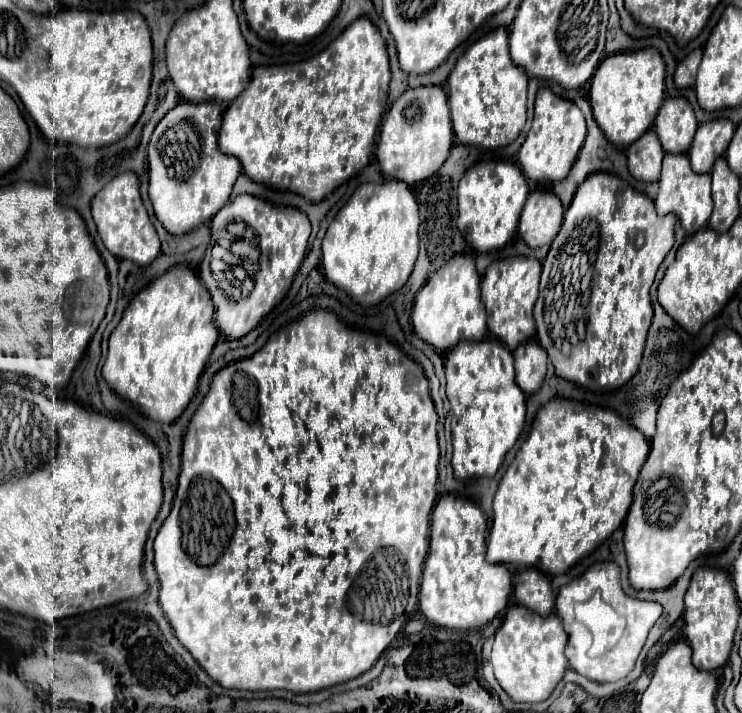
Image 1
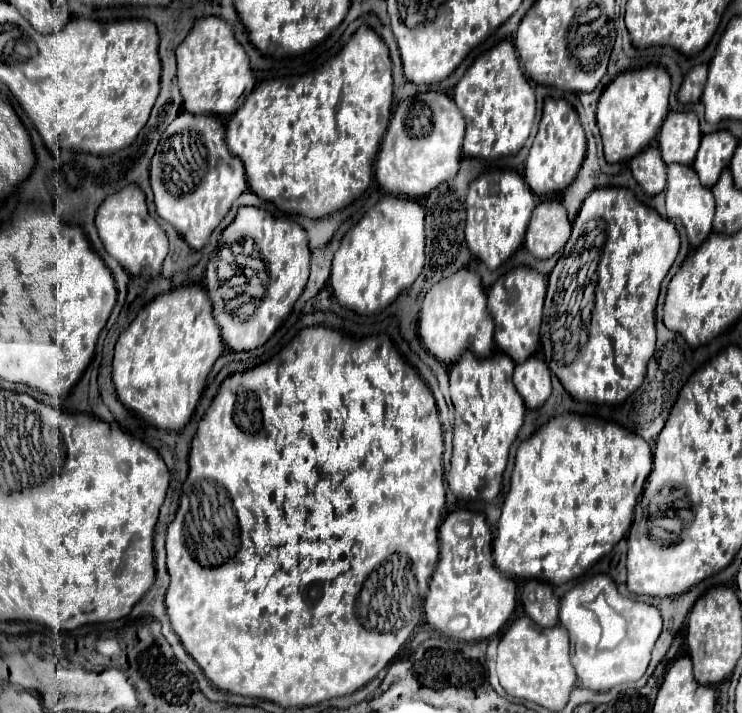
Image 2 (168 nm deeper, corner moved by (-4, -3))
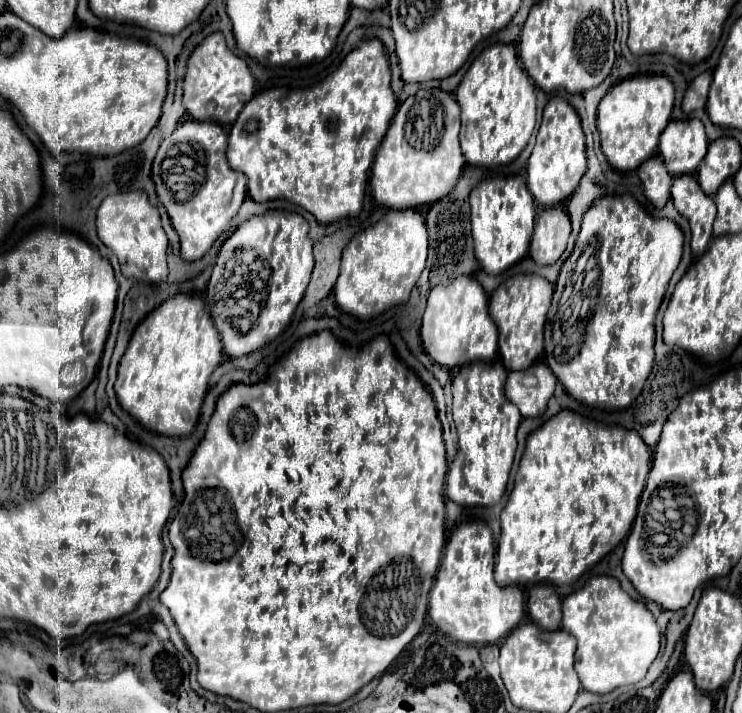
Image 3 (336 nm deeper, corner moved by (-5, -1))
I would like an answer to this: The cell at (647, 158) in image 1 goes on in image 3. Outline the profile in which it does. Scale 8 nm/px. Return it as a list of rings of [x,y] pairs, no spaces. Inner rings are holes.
[[[652,156],[638,168],[638,176],[644,184],[646,198],[656,206],[664,208],[670,200],[670,186],[674,182],[674,176],[668,174],[664,162],[660,156]]]

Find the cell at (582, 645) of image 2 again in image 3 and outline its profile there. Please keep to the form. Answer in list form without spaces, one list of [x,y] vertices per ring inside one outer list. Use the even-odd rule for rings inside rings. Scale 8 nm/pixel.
[[[594,576],[584,588],[564,598],[562,630],[578,640],[576,672],[582,688],[608,694],[618,686],[640,682],[660,648],[660,632],[654,616],[642,602],[632,600],[614,576]]]

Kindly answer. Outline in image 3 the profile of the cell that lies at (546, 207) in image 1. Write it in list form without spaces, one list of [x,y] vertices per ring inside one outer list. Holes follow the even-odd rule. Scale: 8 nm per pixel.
[[[562,206],[544,208],[534,226],[534,236],[530,242],[530,256],[540,266],[554,264],[566,250],[570,236],[570,218]]]

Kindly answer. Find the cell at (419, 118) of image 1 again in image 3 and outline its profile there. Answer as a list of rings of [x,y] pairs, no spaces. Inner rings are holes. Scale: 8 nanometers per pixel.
[[[418,90],[400,104],[392,124],[378,148],[370,188],[374,200],[390,210],[408,210],[434,204],[454,190],[466,160],[458,142],[460,106],[444,90]]]

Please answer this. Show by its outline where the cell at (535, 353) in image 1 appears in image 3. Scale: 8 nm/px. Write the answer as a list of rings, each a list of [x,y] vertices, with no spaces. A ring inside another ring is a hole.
[[[538,362],[520,372],[508,372],[504,382],[504,396],[518,406],[522,418],[544,414],[550,396],[554,394],[556,378],[552,370]]]

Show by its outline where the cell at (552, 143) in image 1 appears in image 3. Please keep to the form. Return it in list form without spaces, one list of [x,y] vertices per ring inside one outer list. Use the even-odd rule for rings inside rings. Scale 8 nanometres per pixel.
[[[552,98],[542,116],[540,132],[536,138],[536,146],[528,160],[528,186],[534,194],[534,200],[542,206],[556,206],[568,200],[578,188],[580,178],[586,172],[586,142],[580,126],[580,116],[576,110],[562,98]]]

